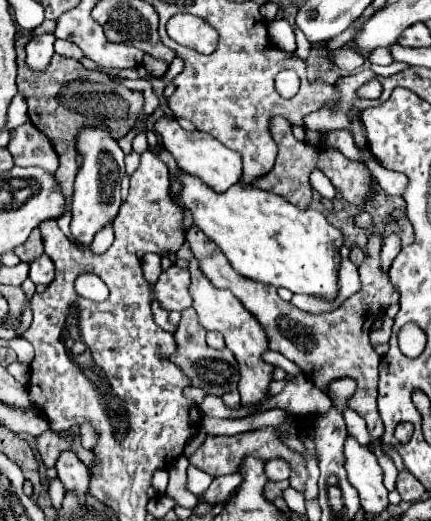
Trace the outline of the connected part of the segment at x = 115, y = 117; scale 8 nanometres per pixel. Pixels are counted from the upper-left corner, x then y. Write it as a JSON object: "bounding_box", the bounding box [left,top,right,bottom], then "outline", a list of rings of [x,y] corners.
{"bounding_box":[16,36,144,204],"outline":[[[22,36],[16,40],[16,62],[18,62],[18,90],[24,94],[28,102],[28,116],[36,124],[40,132],[48,136],[52,142],[58,158],[60,158],[60,168],[56,170],[54,178],[66,198],[66,204],[70,204],[72,198],[72,184],[76,176],[76,166],[74,166],[74,138],[76,130],[82,126],[106,126],[110,134],[120,140],[126,136],[126,132],[134,126],[138,116],[144,110],[144,96],[140,92],[128,90],[124,86],[116,86],[106,74],[98,74],[96,70],[86,70],[78,60],[64,58],[54,54],[50,66],[44,72],[30,72],[24,58],[24,46],[28,42],[28,36]]]}

